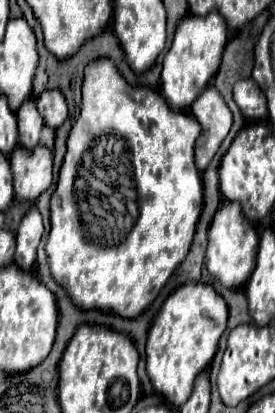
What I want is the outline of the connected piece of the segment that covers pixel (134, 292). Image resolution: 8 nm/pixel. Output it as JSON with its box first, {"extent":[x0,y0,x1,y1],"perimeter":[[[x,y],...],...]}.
{"extent":[46,59,202,319],"perimeter":[[[98,59],[92,61],[86,71],[84,71],[84,85],[82,85],[82,109],[80,117],[76,119],[70,137],[68,137],[68,153],[64,157],[60,177],[58,177],[58,187],[52,195],[52,205],[50,205],[50,235],[46,239],[46,253],[48,253],[48,265],[54,281],[66,289],[68,297],[72,303],[84,311],[90,309],[100,309],[100,311],[110,311],[126,319],[134,319],[142,315],[148,305],[158,297],[160,289],[166,285],[174,269],[184,261],[184,257],[190,251],[192,237],[196,231],[196,223],[202,211],[202,177],[200,171],[194,163],[194,143],[200,135],[200,123],[192,119],[190,115],[182,111],[172,111],[166,103],[166,99],[150,89],[150,87],[130,87],[124,77],[118,73],[114,63],[110,59]]]}

